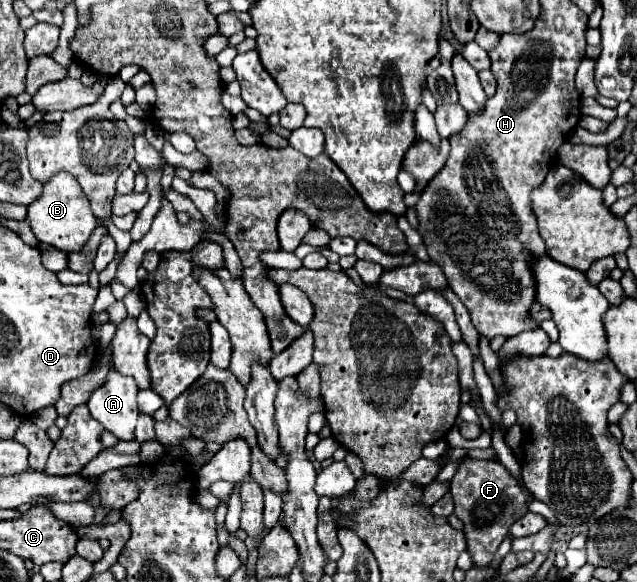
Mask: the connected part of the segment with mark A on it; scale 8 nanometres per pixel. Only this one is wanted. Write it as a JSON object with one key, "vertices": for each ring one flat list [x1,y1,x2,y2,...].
{"vertices":[[111,367,109,373,107,373,105,383,91,395,91,399,87,401,87,407,89,407,91,415,93,415,93,419,97,419,117,439,131,441,135,425,137,425,137,417,139,417,139,409,137,409,137,401,135,401,137,391,139,391,139,387,135,385,133,377,123,377,117,369]]}

